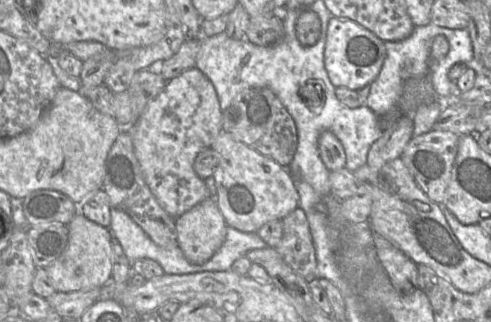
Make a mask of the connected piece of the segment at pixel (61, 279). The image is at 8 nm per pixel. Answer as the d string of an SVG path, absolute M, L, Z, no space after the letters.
M78 212L68 226L68 242L63 253L45 268L56 292L70 293L105 288L112 276L112 234L108 228L88 220Z

